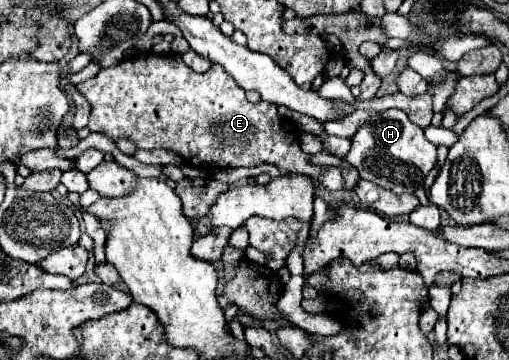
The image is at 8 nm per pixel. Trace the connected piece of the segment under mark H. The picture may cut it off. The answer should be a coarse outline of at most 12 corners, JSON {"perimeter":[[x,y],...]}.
{"perimeter":[[405,111],[357,129],[345,159],[361,179],[415,193],[437,147]]}

